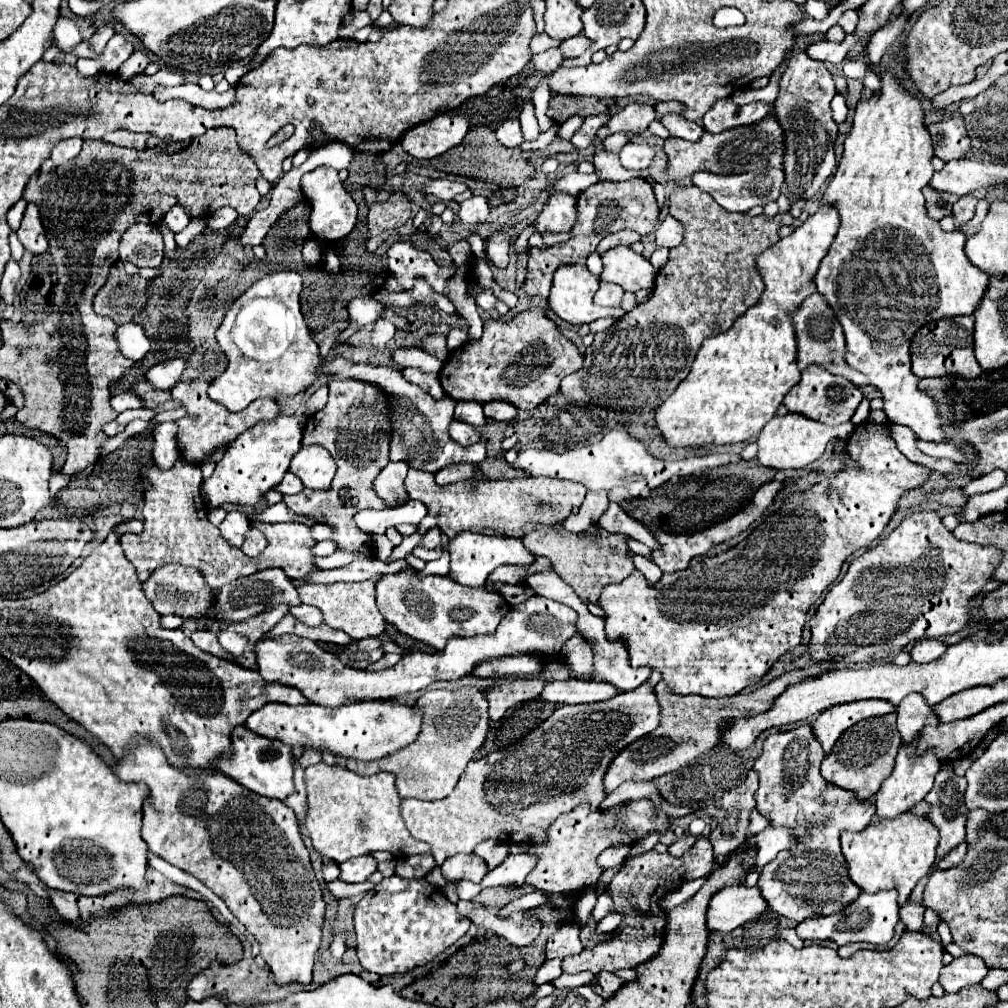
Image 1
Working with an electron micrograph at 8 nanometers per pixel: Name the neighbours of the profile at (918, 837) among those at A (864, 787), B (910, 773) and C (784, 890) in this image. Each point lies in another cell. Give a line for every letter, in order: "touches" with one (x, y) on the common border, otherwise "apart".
A: apart
B: touches (891, 818)
C: touches (843, 854)

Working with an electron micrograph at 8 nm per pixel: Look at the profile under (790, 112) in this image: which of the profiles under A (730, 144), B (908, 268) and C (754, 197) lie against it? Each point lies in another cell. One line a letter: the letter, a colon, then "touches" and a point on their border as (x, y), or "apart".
A: touches (783, 138)
B: touches (830, 177)
C: touches (784, 174)

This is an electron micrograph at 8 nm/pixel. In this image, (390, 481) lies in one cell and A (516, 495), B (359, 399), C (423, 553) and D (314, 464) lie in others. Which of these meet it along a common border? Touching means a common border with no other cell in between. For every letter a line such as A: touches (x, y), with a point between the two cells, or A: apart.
A: touches (405, 486)
B: touches (374, 489)
C: apart
D: apart

